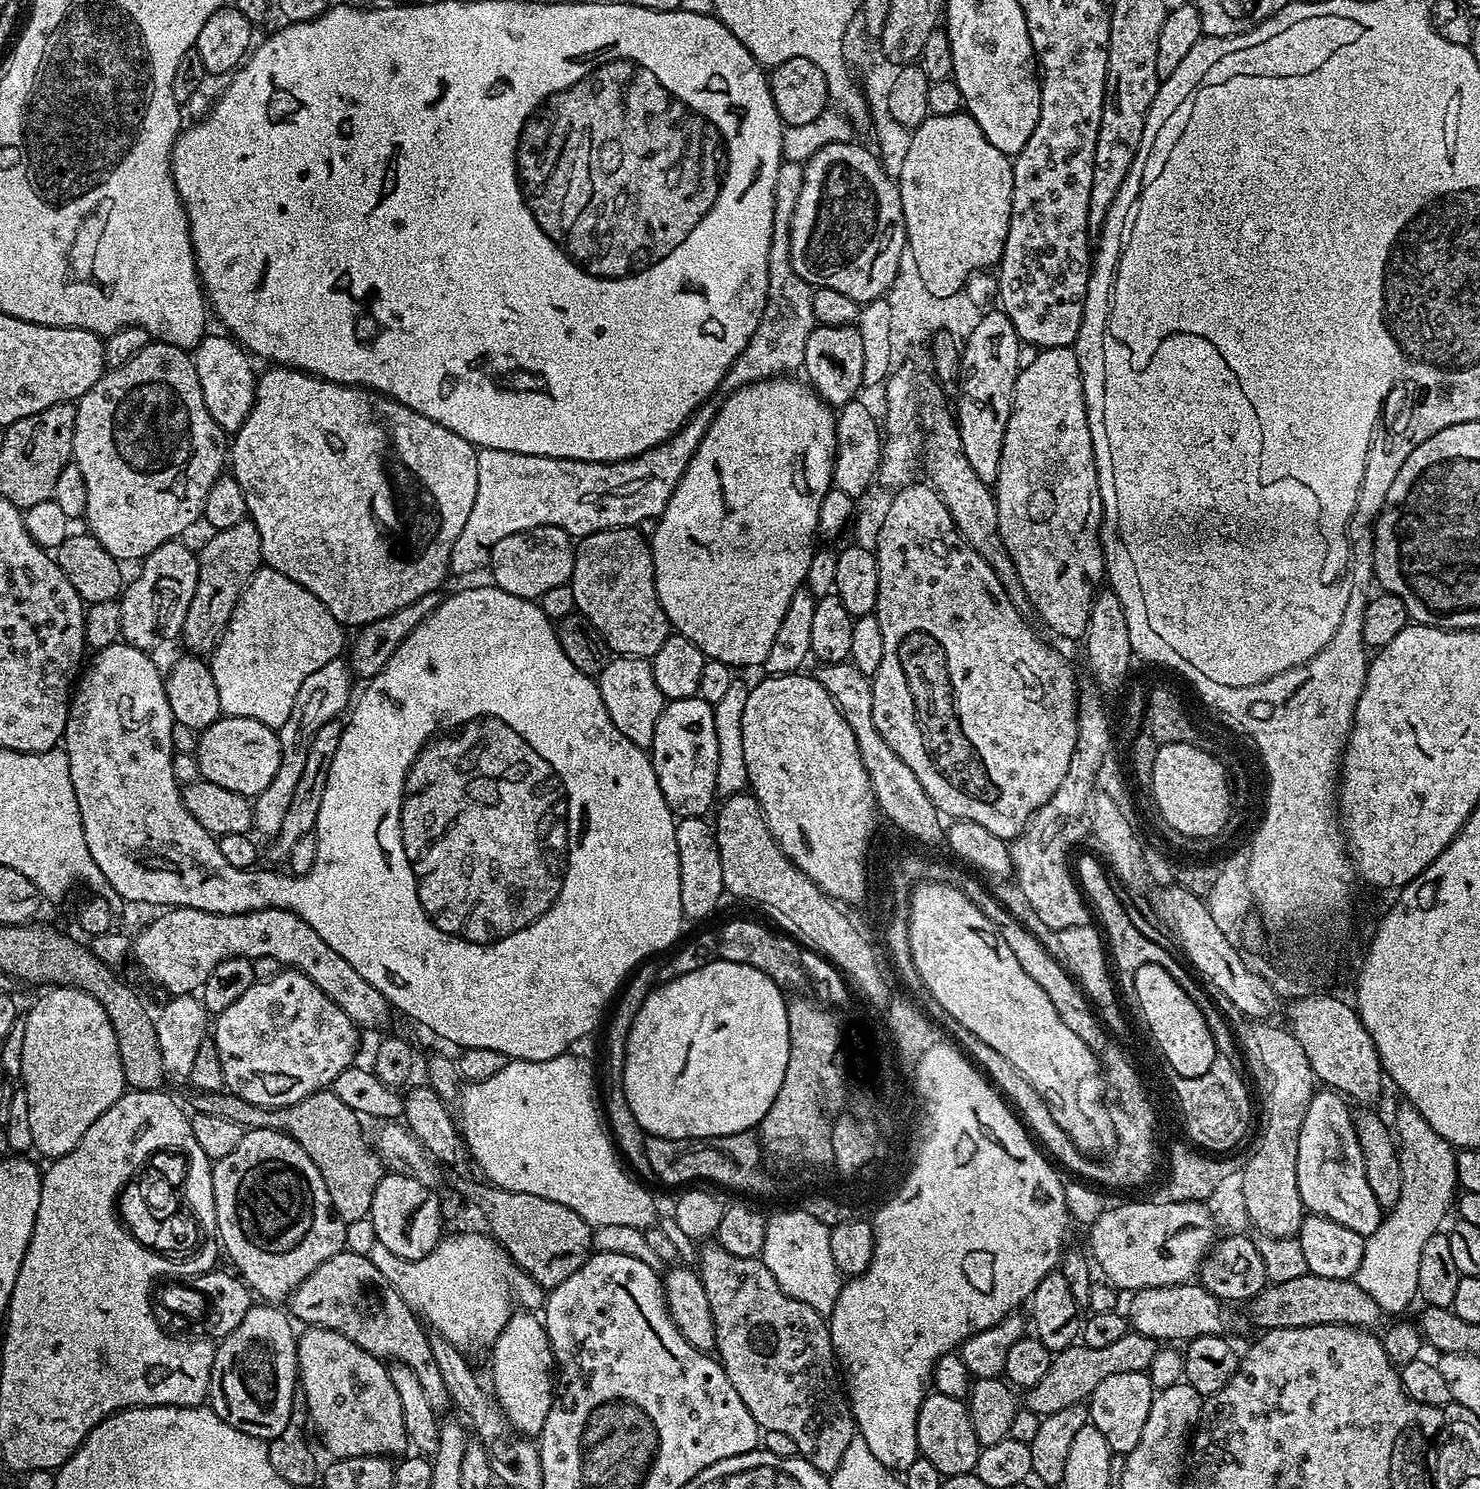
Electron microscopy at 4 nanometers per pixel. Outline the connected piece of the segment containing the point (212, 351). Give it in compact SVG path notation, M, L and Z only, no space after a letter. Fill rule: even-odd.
M228 334L212 335L205 335L203 342L194 349L198 382L202 385L202 398L206 401L206 410L210 410L210 418L214 418L224 432L235 434L242 422L246 422L256 401L258 372L252 369L253 357L243 344Z

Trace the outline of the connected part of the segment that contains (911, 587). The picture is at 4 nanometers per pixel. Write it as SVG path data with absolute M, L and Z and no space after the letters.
M927 482L905 484L903 488L893 495L892 501L887 504L883 512L884 521L880 524L880 533L876 536L876 544L874 543L876 561L878 562L878 602L876 603L874 615L878 618L878 626L882 626L882 662L878 665L875 676L871 677L872 697L874 698L874 726L878 726L878 734L882 734L882 738L886 738L886 746L890 746L890 750L894 750L894 754L898 754L898 758L902 758L902 762L906 762L906 766L910 766L910 770L914 770L914 775L917 776L918 782L922 782L922 790L926 790L930 802L934 802L934 806L941 814L952 820L973 820L978 822L978 826L983 826L985 830L990 830L990 834L998 834L998 838L1011 842L1028 825L1028 819L1051 798L1054 790L1058 790L1058 786L1062 786L1062 778L1066 778L1066 770L1070 770L1070 758L1074 754L1074 746L1076 745L1078 679L1076 680L1075 674L1072 673L1071 666L1050 645L1043 644L1036 637L1035 630L1024 621L1025 613L1021 609L1016 608L1010 598L1007 597L1006 590L1003 589L998 574L986 562L982 562L982 558L978 558L978 554L962 538L962 534L952 520L950 510L942 502L939 492L931 484Z

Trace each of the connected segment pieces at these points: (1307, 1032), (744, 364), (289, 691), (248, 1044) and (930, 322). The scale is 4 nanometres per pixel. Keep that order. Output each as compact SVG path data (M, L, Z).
M1306 995L1310 996L1289 1006L1286 1028L1298 1038L1298 1046L1306 1050L1306 1058L1317 1081L1349 1101L1364 1104L1360 1106L1375 1105L1386 1091L1384 1067L1380 1065L1380 1055L1355 1007L1336 996Z
M784 160L781 163L774 181L774 222L768 258L768 297L758 328L724 375L725 389L741 388L756 380L767 380L769 376L795 373L795 368L797 371L804 362L806 338L810 338L812 329L817 327L811 306L814 289L811 284L798 278L798 274L794 274L794 266L790 262L788 223L794 205L798 202L798 190L802 190L803 177L803 164L795 164L792 160Z
M262 566L244 587L222 638L210 653L221 713L254 718L254 722L279 730L290 718L294 694L302 682L345 651L344 632L310 590L278 570Z
M280 970L277 976L272 976L269 980L257 979L256 983L250 986L250 990L246 990L246 994L242 994L242 998L234 1002L234 1006L226 1006L226 1010L218 1013L214 1020L214 1032L215 1028L214 1039L218 1058L222 1058L222 1078L225 1089L233 1092L238 1098L246 1098L246 1102L254 1102L263 1108L285 1108L310 1094L327 1089L338 1078L338 1074L342 1074L342 1070L353 1067L355 1060L352 1059L356 1056L356 1047L359 1046L360 1036L362 1036L361 1029L357 1028L355 1022L333 1000L326 998L326 994L318 990L318 986L314 986L314 982L306 978L306 974L295 970Z
M904 247L898 262L898 272L894 282L884 297L889 307L890 362L894 368L901 364L914 344L925 342L935 333L945 331L955 341L962 342L974 332L983 316L983 309L967 296L964 290L955 292L947 298L930 295L922 283L914 252Z

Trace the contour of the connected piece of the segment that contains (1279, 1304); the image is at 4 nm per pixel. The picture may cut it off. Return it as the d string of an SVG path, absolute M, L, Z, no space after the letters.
M1306 1275L1290 1278L1290 1282L1269 1283L1253 1300L1247 1301L1246 1308L1260 1330L1269 1328L1301 1328L1319 1324L1349 1324L1355 1328L1371 1329L1382 1317L1382 1309L1358 1287L1355 1279L1339 1280Z

